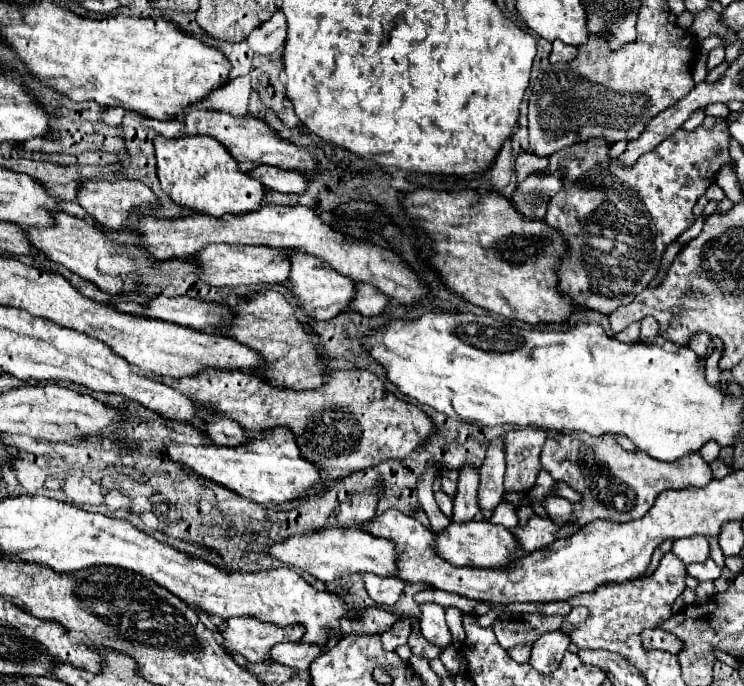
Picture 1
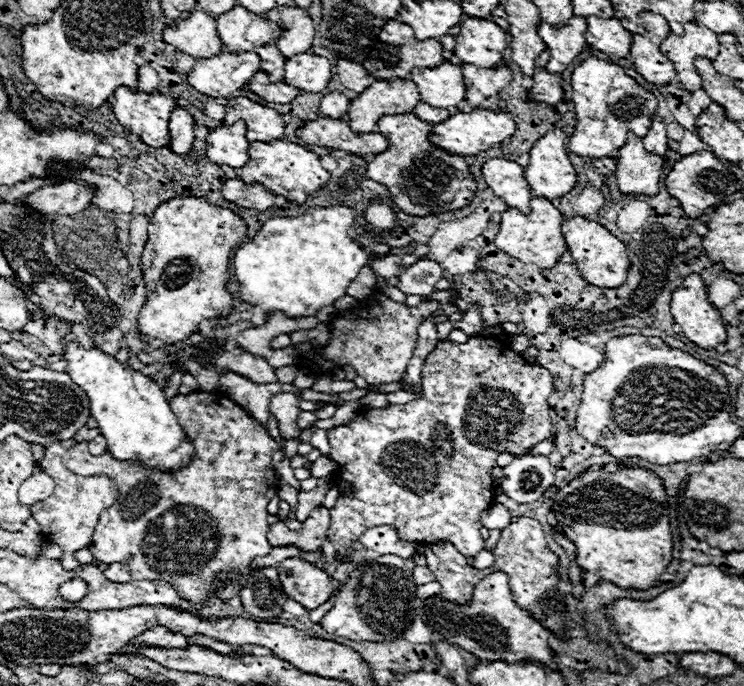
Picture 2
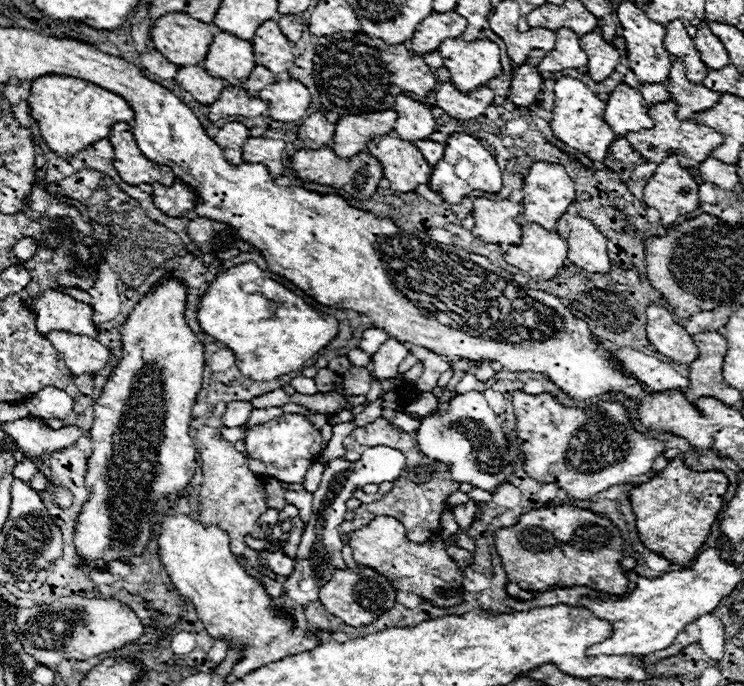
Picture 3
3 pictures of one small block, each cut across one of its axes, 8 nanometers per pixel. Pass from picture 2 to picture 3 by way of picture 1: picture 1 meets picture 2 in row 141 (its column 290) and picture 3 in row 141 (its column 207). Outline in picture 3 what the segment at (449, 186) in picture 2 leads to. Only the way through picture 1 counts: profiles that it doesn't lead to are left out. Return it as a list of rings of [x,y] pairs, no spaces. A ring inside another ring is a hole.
[[[386,134],[370,140],[368,152],[376,160],[380,160],[384,178],[390,182],[392,190],[412,192],[416,190],[416,186],[428,184],[430,180],[432,170],[412,142]]]

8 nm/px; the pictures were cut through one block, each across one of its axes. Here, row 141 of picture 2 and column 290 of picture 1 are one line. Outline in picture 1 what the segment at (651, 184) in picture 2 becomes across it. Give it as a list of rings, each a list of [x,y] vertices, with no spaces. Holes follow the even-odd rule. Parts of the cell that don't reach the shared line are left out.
[[[254,616],[228,618],[220,630],[222,646],[234,654],[242,654],[248,662],[264,662],[270,648],[278,642],[298,642],[304,634],[302,626],[282,628],[272,622],[256,620]]]

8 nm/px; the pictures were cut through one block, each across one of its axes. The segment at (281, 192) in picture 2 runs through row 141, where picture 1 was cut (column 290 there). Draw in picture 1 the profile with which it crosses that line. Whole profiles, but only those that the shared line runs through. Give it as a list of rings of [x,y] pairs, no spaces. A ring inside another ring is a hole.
[[[294,252],[292,254],[292,270],[290,270],[290,286],[292,292],[298,296],[300,306],[306,308],[308,316],[314,316],[316,320],[330,320],[338,316],[340,312],[348,310],[354,298],[356,282],[352,278],[336,272],[330,268],[330,264],[324,264],[324,260],[310,256],[306,252]]]

